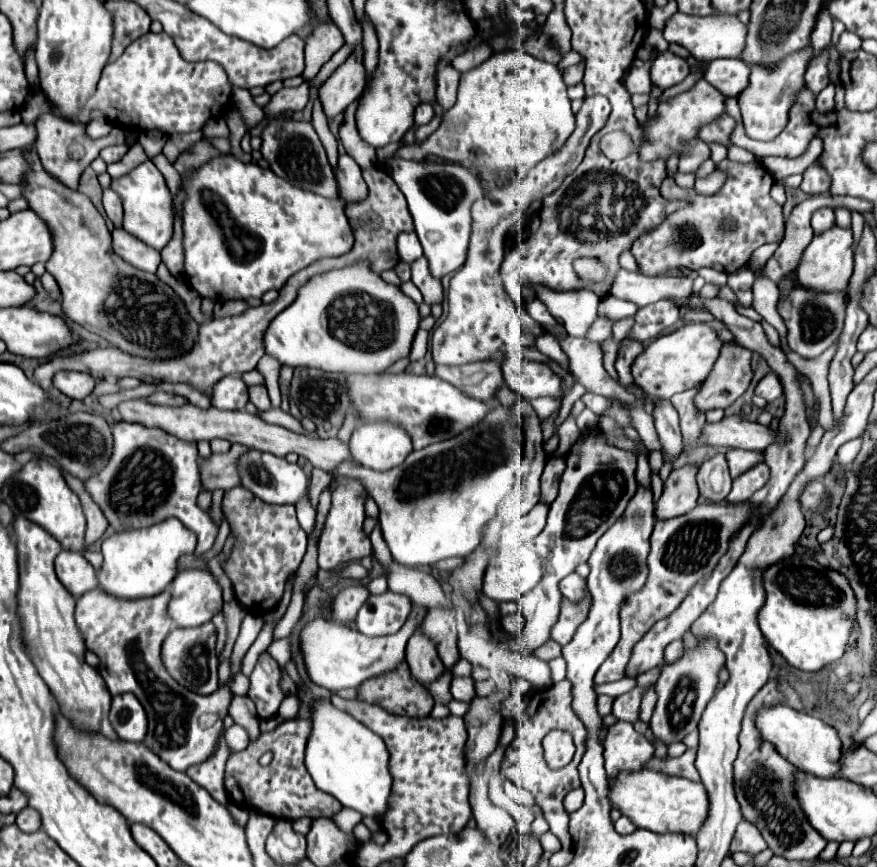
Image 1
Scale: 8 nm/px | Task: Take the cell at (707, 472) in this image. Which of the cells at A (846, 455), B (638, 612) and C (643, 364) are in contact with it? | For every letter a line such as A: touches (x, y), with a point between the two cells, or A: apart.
A: apart
B: touches (716, 502)
C: apart

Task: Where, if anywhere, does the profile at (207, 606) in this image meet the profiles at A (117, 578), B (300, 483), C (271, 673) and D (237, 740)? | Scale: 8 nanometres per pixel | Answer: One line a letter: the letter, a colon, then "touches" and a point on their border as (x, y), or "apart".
A: touches (174, 577)
B: apart
C: apart
D: apart

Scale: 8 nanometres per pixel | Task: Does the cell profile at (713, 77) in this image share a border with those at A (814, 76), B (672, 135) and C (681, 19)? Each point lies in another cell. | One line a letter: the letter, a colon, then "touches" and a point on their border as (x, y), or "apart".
A: apart
B: touches (713, 86)
C: touches (723, 57)

